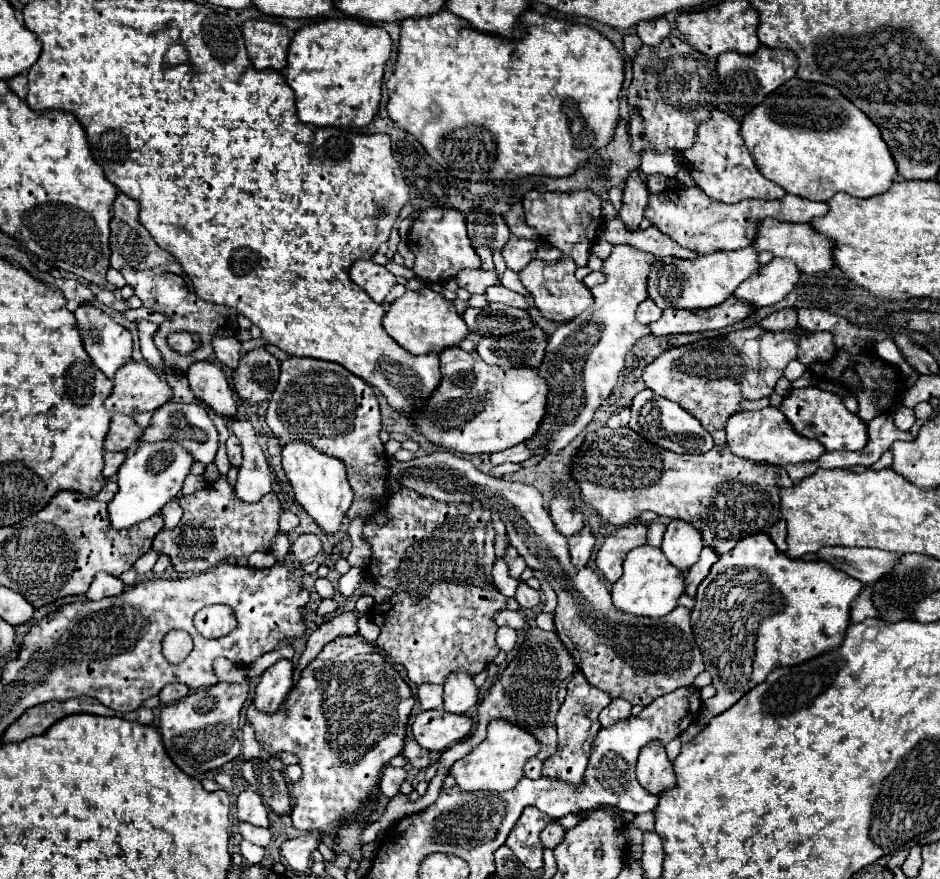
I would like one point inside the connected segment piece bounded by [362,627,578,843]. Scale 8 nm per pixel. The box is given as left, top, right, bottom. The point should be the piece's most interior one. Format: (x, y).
(526, 693)

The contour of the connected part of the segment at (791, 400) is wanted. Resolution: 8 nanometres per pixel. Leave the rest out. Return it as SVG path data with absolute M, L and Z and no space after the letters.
M816 387L792 389L784 397L780 409L800 435L818 439L826 447L826 451L860 451L866 443L866 435L868 435L866 423L858 415L850 413L834 393L820 391Z

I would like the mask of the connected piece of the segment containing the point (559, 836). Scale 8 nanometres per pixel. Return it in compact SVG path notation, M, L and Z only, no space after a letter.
M550 821L548 827L540 833L540 841L548 849L554 849L562 839L564 839L564 829L556 821Z

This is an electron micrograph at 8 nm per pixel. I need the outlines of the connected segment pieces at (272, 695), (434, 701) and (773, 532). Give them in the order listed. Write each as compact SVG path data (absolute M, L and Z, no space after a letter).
M280 659L262 673L254 697L256 699L254 703L260 711L274 713L276 707L280 707L290 687L294 685L292 673L294 673L294 663L290 659Z
M420 685L418 687L418 701L424 711L426 709L440 709L442 707L442 685Z
M780 519L772 529L770 529L770 539L776 543L776 547L780 549L780 551L786 551L786 523L784 523L784 519Z

